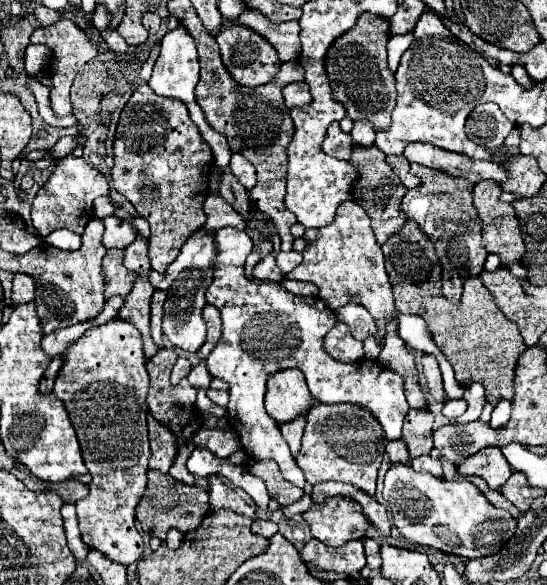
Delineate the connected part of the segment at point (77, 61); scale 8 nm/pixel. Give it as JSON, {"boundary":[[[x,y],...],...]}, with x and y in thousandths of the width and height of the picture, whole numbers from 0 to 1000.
{"boundary":[[[115,29],[108,32],[101,43],[93,46],[71,46],[60,53],[57,67],[53,67],[60,77],[86,77],[93,84],[93,97],[90,97],[90,108],[86,115],[79,118],[86,125],[86,132],[93,135],[93,145],[90,145],[90,166],[93,166],[93,186],[101,190],[104,200],[122,200],[122,197],[133,197],[130,190],[130,173],[126,173],[126,149],[137,135],[137,121],[144,121],[159,104],[166,104],[174,94],[177,94],[177,77],[166,74],[166,67],[159,63],[155,53],[148,53],[130,32]]]}

